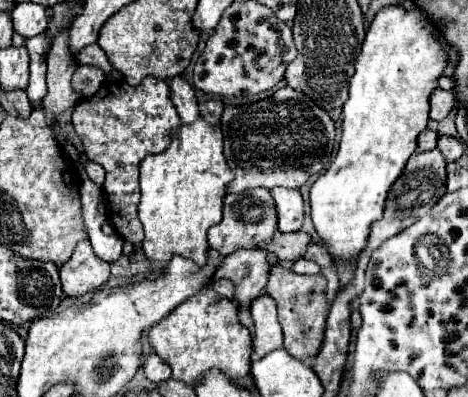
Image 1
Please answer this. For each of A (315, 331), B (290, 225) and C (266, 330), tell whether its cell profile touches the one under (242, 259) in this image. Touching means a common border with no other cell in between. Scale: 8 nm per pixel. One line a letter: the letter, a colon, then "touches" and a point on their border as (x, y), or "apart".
A: touches (267, 279)
B: apart
C: touches (255, 297)

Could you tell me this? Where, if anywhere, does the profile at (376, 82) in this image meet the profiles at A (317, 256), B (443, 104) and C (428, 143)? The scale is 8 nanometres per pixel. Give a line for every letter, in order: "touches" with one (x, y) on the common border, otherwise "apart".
A: touches (327, 252)
B: touches (429, 104)
C: touches (417, 138)

